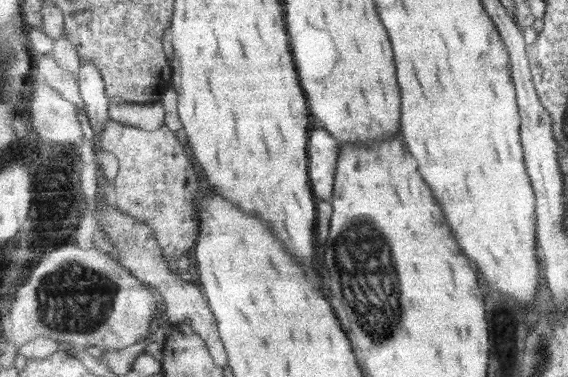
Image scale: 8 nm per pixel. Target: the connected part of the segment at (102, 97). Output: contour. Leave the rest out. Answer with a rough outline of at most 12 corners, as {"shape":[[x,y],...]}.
{"shape":[[81,61],[77,79],[93,128],[96,164],[110,119],[110,97],[95,63]]}

